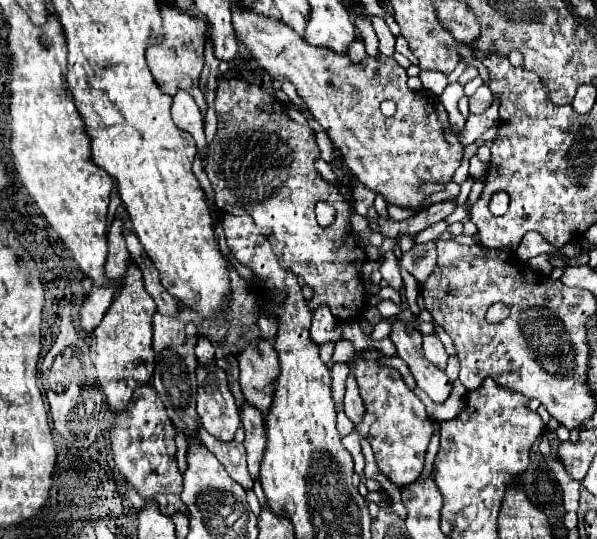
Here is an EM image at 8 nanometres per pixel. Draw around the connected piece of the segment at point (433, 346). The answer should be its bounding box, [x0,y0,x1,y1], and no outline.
[424,334,448,370]

